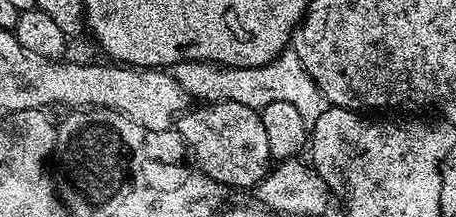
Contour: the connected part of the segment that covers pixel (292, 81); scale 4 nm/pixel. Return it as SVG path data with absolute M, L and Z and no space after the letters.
M287 48L278 57L263 66L224 66L217 62L177 62L172 67L172 76L189 94L191 99L202 104L211 102L235 102L248 108L261 111L268 104L276 104L276 100L285 100L300 111L300 116L308 128L313 128L316 120L320 120L320 112L328 105L326 98L316 88L312 76L300 64L293 49Z

